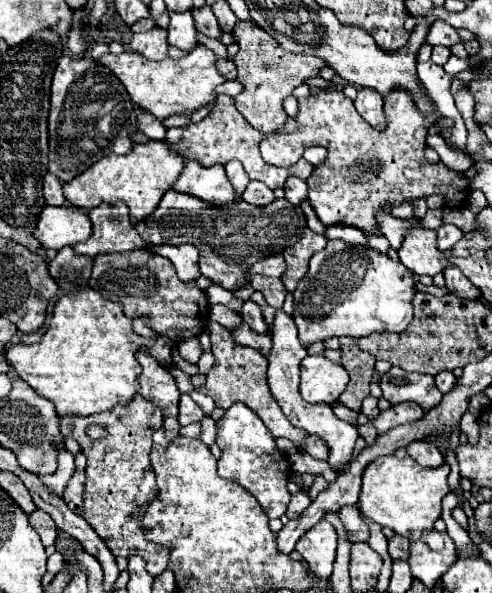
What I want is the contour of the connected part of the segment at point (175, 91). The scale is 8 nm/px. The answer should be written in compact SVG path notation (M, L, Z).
M199 44L191 54L181 60L163 58L159 62L151 62L135 52L121 54L105 54L99 58L101 66L107 66L119 82L123 82L129 98L135 106L151 112L155 118L165 120L171 114L179 112L195 112L197 108L215 102L215 88L225 82L225 78L215 70L215 54Z

